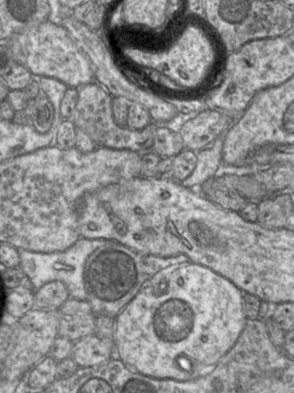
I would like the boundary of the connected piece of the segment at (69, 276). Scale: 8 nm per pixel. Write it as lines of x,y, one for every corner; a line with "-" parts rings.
80,237
67,250
52,253
43,253
25,249
18,249
20,256
19,268
31,280
34,286
34,292
40,289
46,283
58,280
66,285
71,298
88,301
88,294
86,291
86,285
84,281
86,261
95,250
105,246
110,241
112,240
88,239

